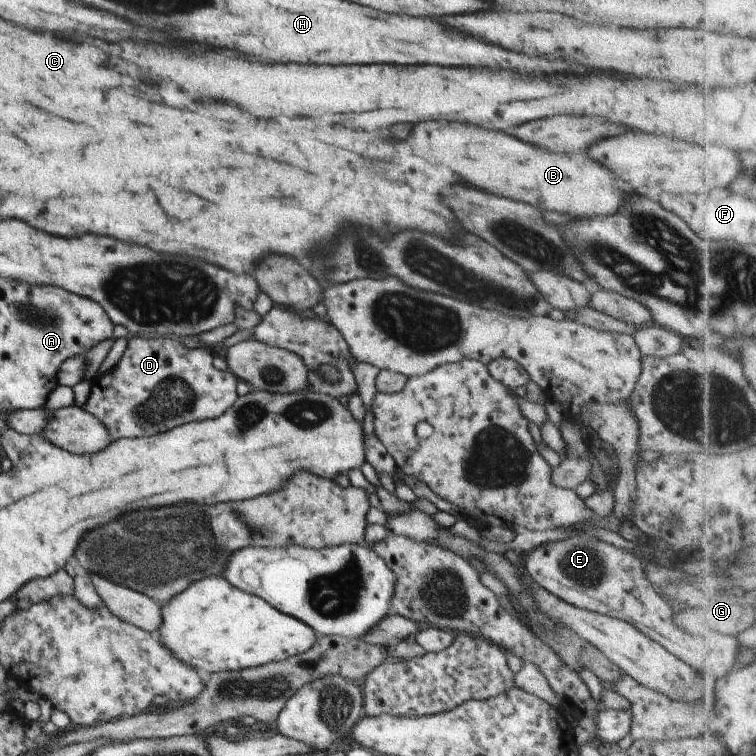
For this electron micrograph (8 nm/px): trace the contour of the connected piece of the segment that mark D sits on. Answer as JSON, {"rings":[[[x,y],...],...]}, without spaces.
{"rings":[[[127,336],[126,347],[117,364],[90,380],[89,394],[81,407],[105,426],[107,434],[113,434],[113,440],[153,436],[187,422],[217,418],[235,402],[238,379],[228,369],[215,369],[212,356],[207,348],[185,347],[180,338]]]}

